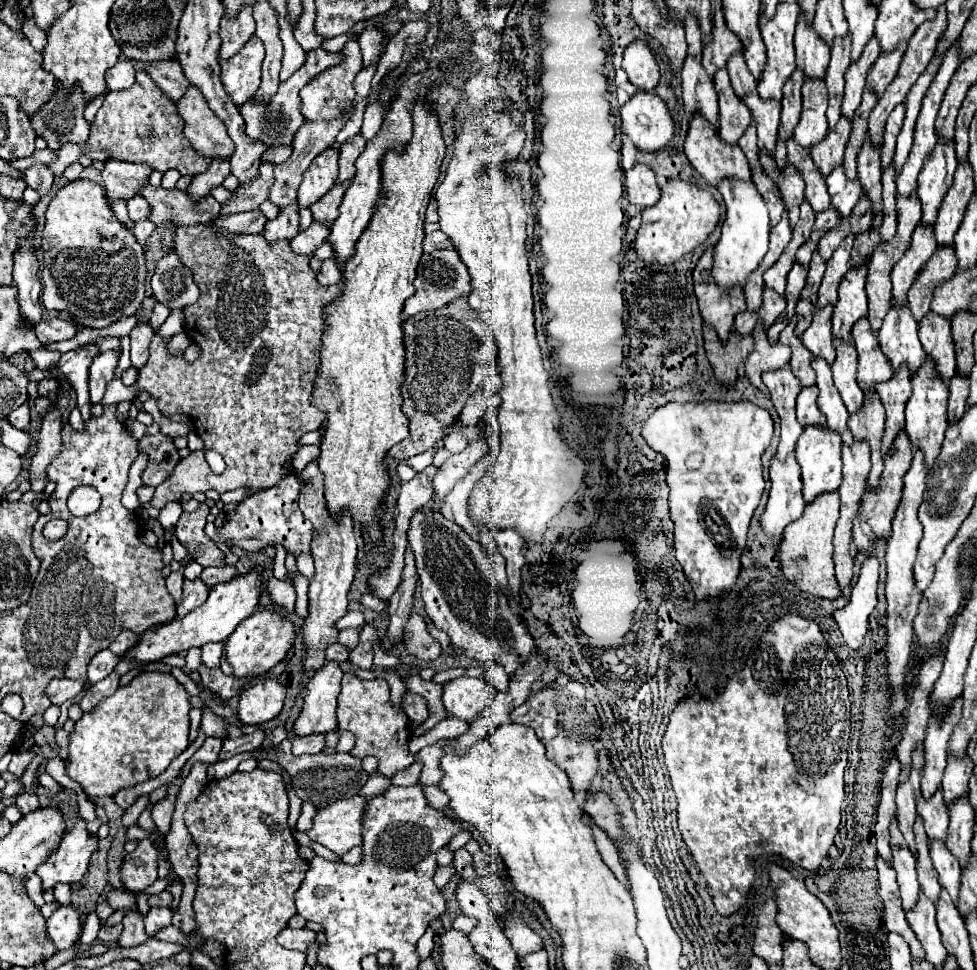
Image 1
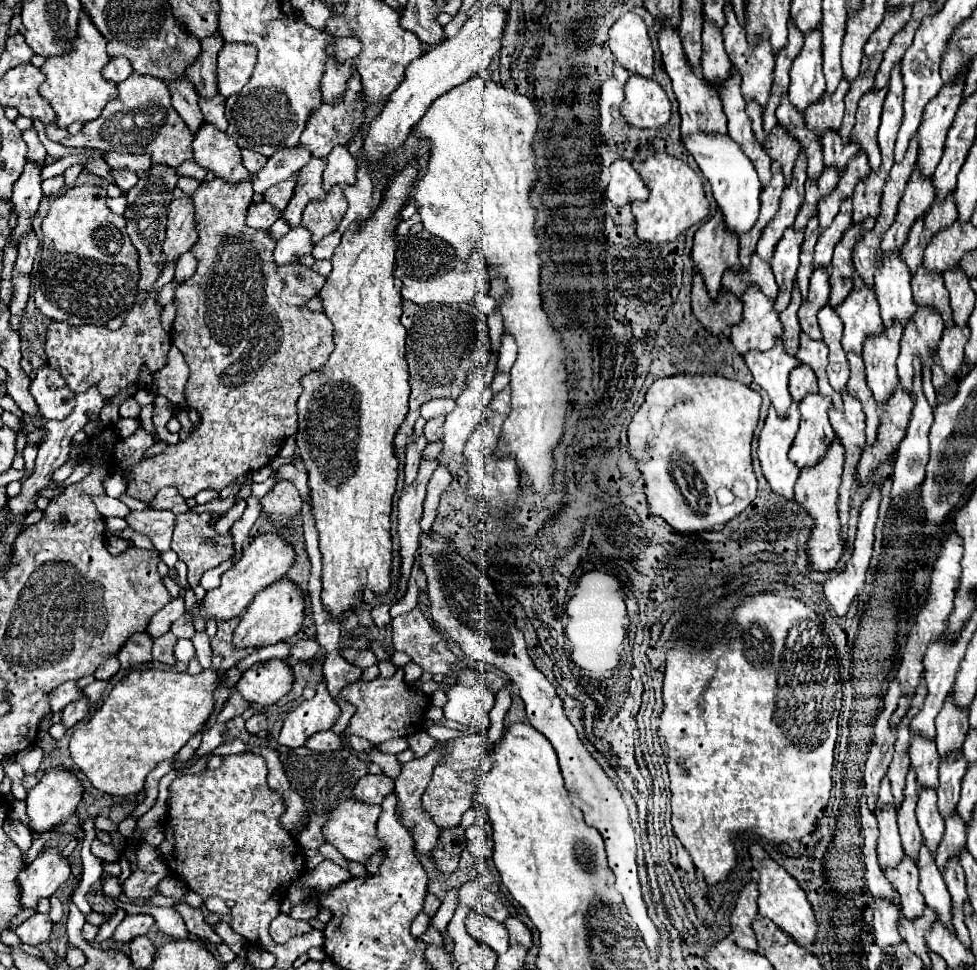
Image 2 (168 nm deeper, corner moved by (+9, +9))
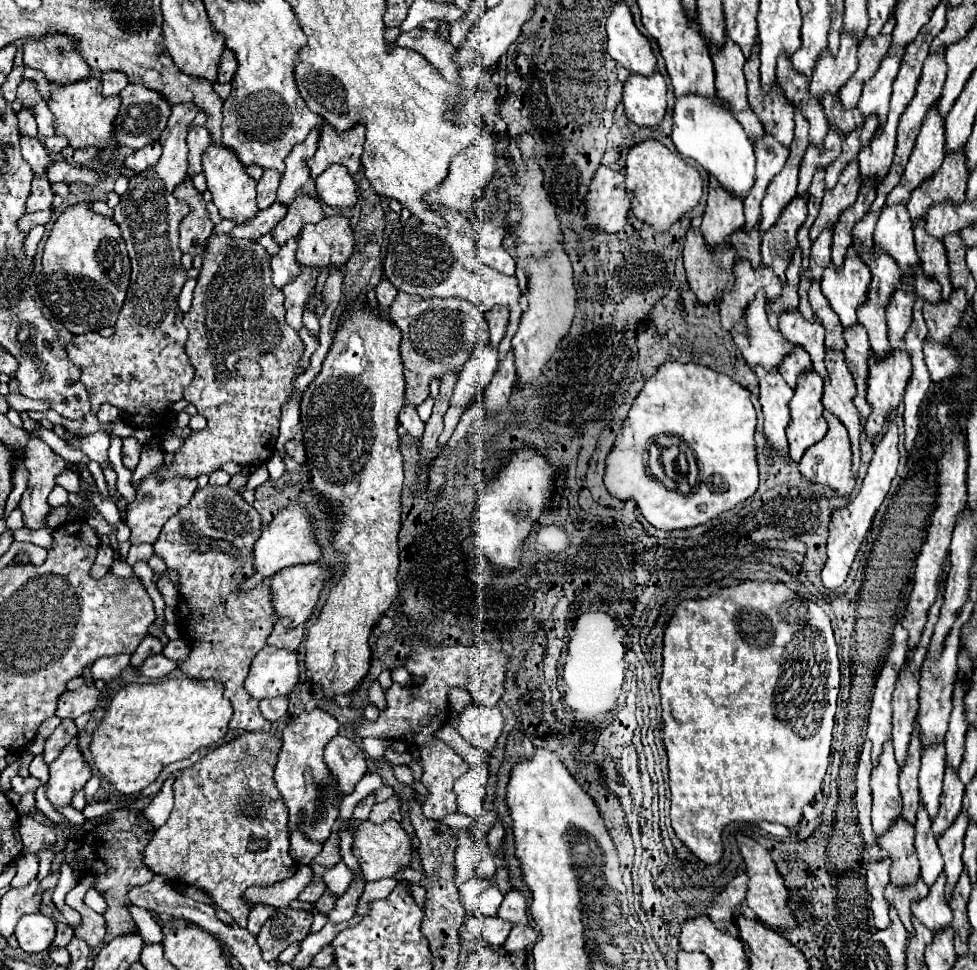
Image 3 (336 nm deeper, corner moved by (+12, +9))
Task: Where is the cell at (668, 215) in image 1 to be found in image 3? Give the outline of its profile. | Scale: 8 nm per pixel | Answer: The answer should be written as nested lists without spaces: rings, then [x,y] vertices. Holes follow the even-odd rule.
[[[646,139],[634,145],[626,157],[626,191],[634,193],[630,211],[654,231],[666,231],[686,211],[692,211],[702,197],[702,177],[696,167],[688,165],[678,153],[672,153],[664,143]]]

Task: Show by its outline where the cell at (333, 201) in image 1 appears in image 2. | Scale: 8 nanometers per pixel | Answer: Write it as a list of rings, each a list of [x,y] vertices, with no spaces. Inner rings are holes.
[[[331,187],[325,199],[315,199],[303,209],[301,225],[311,231],[313,243],[337,229],[343,213],[347,211],[347,199],[341,187]]]

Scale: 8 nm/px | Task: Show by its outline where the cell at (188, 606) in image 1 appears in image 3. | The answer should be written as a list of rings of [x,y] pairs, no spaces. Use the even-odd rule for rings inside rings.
[[[148,635],[142,643],[140,643],[140,647],[134,651],[134,655],[132,655],[132,667],[140,667],[148,657],[152,657],[152,655],[156,655],[156,653],[162,653],[162,643],[160,643],[160,639],[156,639],[156,637],[152,637],[152,635]]]

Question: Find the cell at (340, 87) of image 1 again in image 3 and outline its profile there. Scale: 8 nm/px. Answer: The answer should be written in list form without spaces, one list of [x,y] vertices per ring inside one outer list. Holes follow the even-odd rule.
[[[330,125],[324,127],[324,135],[320,137],[320,147],[316,155],[308,161],[310,177],[316,179],[334,163],[344,165],[350,175],[356,175],[362,169],[360,163],[362,143],[364,143],[362,127],[352,127],[352,131],[346,131],[346,135],[340,135]]]

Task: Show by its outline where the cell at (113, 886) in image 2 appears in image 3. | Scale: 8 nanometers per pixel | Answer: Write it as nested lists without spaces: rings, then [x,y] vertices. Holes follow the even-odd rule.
[[[130,907],[130,913],[138,925],[138,933],[144,941],[144,945],[162,945],[164,937],[162,937],[162,931],[160,927],[156,925],[156,921],[152,919],[150,911],[148,909],[140,909],[140,907]]]

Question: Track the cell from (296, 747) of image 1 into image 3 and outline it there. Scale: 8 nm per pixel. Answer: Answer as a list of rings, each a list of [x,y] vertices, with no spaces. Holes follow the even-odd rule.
[[[336,735],[332,743],[328,743],[328,747],[324,749],[324,761],[328,763],[330,771],[338,777],[344,795],[354,793],[356,783],[368,771],[364,751],[352,739],[342,735]]]

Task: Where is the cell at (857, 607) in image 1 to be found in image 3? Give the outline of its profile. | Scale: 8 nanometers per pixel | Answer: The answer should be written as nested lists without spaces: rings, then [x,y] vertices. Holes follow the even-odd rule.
[[[890,423],[888,431],[884,433],[882,441],[878,443],[876,451],[874,451],[874,457],[870,461],[870,467],[868,467],[868,473],[864,477],[864,483],[862,483],[862,489],[860,493],[850,501],[846,503],[844,507],[836,509],[834,515],[832,515],[832,523],[830,523],[830,537],[828,537],[828,561],[826,561],[826,567],[822,569],[822,583],[824,587],[828,589],[836,589],[844,583],[848,571],[850,571],[850,565],[870,529],[870,523],[872,523],[872,517],[876,515],[878,507],[882,505],[884,497],[888,495],[888,489],[890,489],[890,483],[892,479],[896,477],[896,469],[898,469],[898,459],[900,459],[900,453],[898,453],[898,427],[894,423]]]

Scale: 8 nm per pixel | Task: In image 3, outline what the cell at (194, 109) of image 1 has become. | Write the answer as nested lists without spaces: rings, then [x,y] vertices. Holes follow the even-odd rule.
[[[210,145],[208,151],[204,153],[202,165],[204,165],[204,175],[208,179],[208,191],[212,193],[214,205],[218,207],[222,219],[232,219],[236,221],[236,225],[244,225],[252,221],[260,211],[256,205],[256,181],[248,177],[246,167],[240,163],[236,153],[230,149]]]

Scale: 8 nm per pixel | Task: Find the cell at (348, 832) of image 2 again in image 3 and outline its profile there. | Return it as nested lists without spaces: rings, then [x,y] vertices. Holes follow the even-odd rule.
[[[364,821],[362,827],[358,827],[354,833],[352,853],[358,859],[358,863],[362,865],[362,873],[366,877],[366,881],[378,881],[384,877],[394,877],[400,869],[412,865],[412,841],[406,835],[406,831],[400,827],[400,823],[396,823],[396,821],[382,823],[380,827]]]

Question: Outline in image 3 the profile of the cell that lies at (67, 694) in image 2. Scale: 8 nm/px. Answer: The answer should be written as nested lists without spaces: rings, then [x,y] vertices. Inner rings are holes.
[[[82,685],[76,691],[66,691],[60,697],[56,715],[62,719],[76,719],[84,713],[92,713],[98,705],[98,695],[100,695],[100,691],[90,685]]]

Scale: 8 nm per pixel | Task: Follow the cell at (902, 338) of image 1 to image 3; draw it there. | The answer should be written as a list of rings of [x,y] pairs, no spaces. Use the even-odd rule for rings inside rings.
[[[906,203],[884,205],[874,231],[874,243],[878,251],[892,255],[900,271],[912,273],[912,267],[918,263],[918,253],[912,237],[912,219],[906,209]]]

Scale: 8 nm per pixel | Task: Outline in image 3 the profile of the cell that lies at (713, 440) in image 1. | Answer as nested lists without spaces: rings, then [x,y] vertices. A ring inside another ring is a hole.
[[[666,361],[658,367],[658,371],[644,383],[642,391],[636,395],[628,417],[624,419],[614,447],[606,459],[606,473],[604,473],[604,485],[608,493],[620,501],[634,499],[636,507],[644,515],[644,519],[662,531],[674,531],[674,529],[690,529],[696,525],[702,525],[714,517],[718,517],[722,511],[732,509],[734,505],[742,503],[754,491],[758,489],[758,453],[756,453],[756,411],[750,401],[750,393],[740,387],[734,379],[728,379],[724,373],[716,373],[708,367],[696,365],[696,363],[678,363],[678,361]],[[660,435],[676,435],[684,439],[692,451],[696,451],[696,461],[700,463],[700,483],[696,485],[696,491],[682,495],[678,491],[666,489],[660,481],[652,479],[652,475],[646,469],[648,463],[648,445],[650,441]]]

